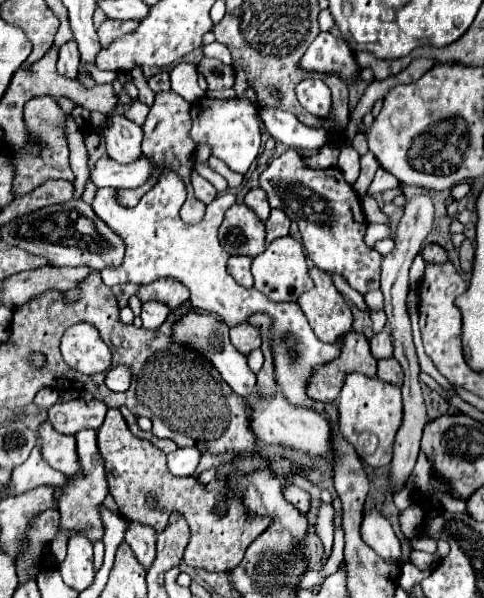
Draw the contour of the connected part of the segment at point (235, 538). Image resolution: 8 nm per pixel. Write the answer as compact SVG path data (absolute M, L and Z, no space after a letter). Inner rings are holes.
M109 409L103 425L97 429L97 447L105 463L105 477L109 485L109 493L113 495L119 515L129 521L137 521L141 525L151 525L153 529L163 531L167 527L167 517L173 511L181 511L191 527L191 541L185 549L183 561L189 567L205 569L205 571L233 571L241 559L245 549L259 537L265 527L271 525L271 519L247 515L243 507L241 493L237 489L225 493L213 493L209 487L199 485L195 477L175 477L167 469L165 453L153 447L145 439L137 439L119 409ZM145 491L153 491L159 499L161 511L151 511L145 503Z

